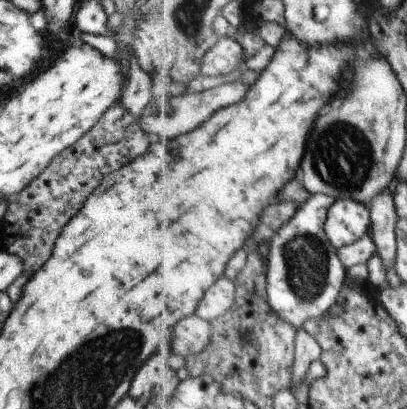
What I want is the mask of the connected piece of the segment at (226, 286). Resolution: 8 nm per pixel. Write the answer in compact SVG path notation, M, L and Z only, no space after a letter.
M220 278L220 282L206 293L204 300L200 302L197 315L206 320L218 320L224 314L228 314L236 302L238 302L238 283L234 284L228 278Z

